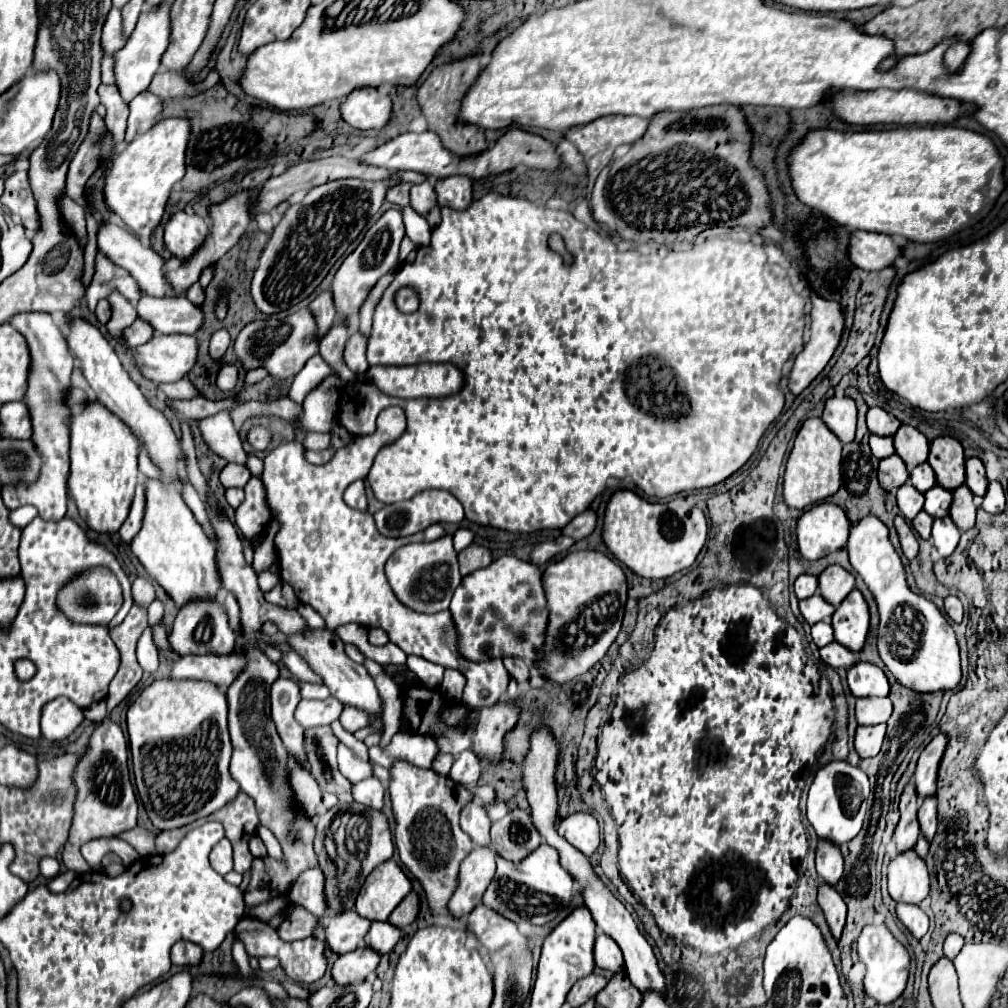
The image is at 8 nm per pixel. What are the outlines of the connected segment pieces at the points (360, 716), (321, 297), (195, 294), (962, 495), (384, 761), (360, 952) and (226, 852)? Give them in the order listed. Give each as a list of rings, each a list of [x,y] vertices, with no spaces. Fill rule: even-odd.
[[[349,705],[343,709],[339,721],[341,721],[343,729],[347,729],[351,733],[355,733],[355,731],[359,731],[359,729],[363,729],[363,727],[369,725],[369,717],[363,711],[359,711],[355,707],[349,707]]]
[[[329,289],[321,291],[313,301],[311,301],[311,311],[315,315],[317,327],[319,327],[319,335],[325,335],[329,331],[329,327],[333,325],[337,313],[335,313],[335,303],[333,303],[333,293]]]
[[[197,282],[187,290],[186,297],[193,304],[201,306],[205,300],[205,290],[200,286],[199,282]]]
[[[961,485],[959,489],[955,489],[949,515],[961,531],[967,531],[975,525],[975,511],[977,511],[977,507],[973,503],[973,493],[969,491],[969,487]]]
[[[397,733],[393,735],[389,747],[369,747],[369,759],[377,765],[389,769],[395,759],[409,761],[413,765],[421,765],[425,769],[431,769],[431,759],[435,759],[439,753],[435,739],[427,735],[415,735],[415,733]]]
[[[359,947],[351,953],[341,955],[333,969],[331,969],[331,977],[337,985],[353,985],[359,981],[365,981],[369,973],[373,973],[379,965],[379,953],[375,953],[369,947]]]
[[[223,837],[211,851],[211,867],[225,875],[229,871],[233,871],[233,857],[231,857],[231,843]]]

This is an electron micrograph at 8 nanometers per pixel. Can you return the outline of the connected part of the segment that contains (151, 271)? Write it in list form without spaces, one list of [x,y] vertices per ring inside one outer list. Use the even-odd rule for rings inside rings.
[[[113,219],[113,221],[107,221],[107,223],[99,225],[99,231],[97,231],[97,249],[99,249],[101,255],[111,259],[115,265],[127,269],[135,277],[135,281],[139,283],[143,293],[153,295],[153,297],[163,297],[171,289],[169,283],[163,277],[163,259],[147,243],[143,243],[141,239],[131,235],[129,229],[121,221]]]

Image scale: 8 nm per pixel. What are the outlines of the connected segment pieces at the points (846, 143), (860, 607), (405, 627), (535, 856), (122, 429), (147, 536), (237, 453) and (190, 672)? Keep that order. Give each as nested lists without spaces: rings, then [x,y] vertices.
[[[911,125],[911,127],[891,129],[891,131],[857,131],[857,133],[841,133],[841,131],[831,131],[831,129],[815,129],[815,131],[811,131],[803,139],[803,143],[799,143],[791,151],[789,163],[791,163],[793,189],[795,189],[797,197],[799,197],[799,201],[803,201],[805,205],[811,205],[811,207],[823,211],[827,217],[831,217],[839,225],[847,225],[853,231],[861,229],[861,231],[879,231],[879,233],[887,233],[887,235],[903,235],[905,239],[917,241],[917,243],[935,243],[935,241],[941,241],[945,237],[951,237],[951,235],[963,231],[977,217],[977,213],[981,217],[981,213],[987,207],[989,199],[991,199],[991,209],[993,209],[995,201],[999,199],[1001,191],[1005,189],[1003,159],[1001,159],[999,151],[995,149],[993,141],[987,135],[981,135],[981,133],[975,133],[975,131],[969,131],[969,129],[961,129],[961,127],[953,127],[953,125],[943,125],[943,127],[919,127],[919,125]]]
[[[853,589],[849,597],[839,605],[831,625],[837,643],[851,651],[861,651],[869,631],[869,609],[859,589]]]
[[[387,407],[377,417],[377,431],[375,433],[367,435],[367,437],[354,438],[345,449],[339,449],[339,453],[335,453],[331,457],[331,463],[325,463],[325,465],[309,465],[305,461],[304,446],[296,440],[283,443],[277,449],[269,451],[269,455],[265,457],[265,471],[263,471],[261,479],[267,487],[271,513],[281,523],[281,531],[275,535],[275,549],[277,549],[277,557],[279,557],[279,575],[285,583],[289,583],[293,587],[293,591],[301,603],[309,603],[325,619],[327,629],[335,631],[335,627],[345,625],[345,623],[357,623],[357,625],[363,625],[365,629],[381,627],[387,633],[389,641],[399,645],[399,649],[403,649],[403,653],[417,655],[417,657],[423,657],[431,663],[461,671],[467,679],[461,703],[469,711],[485,709],[487,705],[495,705],[503,697],[503,693],[509,685],[509,677],[507,677],[507,671],[503,667],[503,661],[493,659],[487,663],[471,663],[471,661],[463,659],[457,653],[457,635],[455,635],[455,625],[451,621],[451,613],[441,611],[441,613],[425,615],[425,613],[417,613],[413,609],[407,609],[393,595],[393,591],[387,583],[385,571],[383,571],[389,555],[393,555],[395,549],[399,549],[407,543],[413,543],[413,541],[419,543],[419,541],[435,541],[435,539],[445,537],[447,533],[445,533],[443,525],[431,525],[425,531],[415,533],[411,537],[391,539],[391,537],[383,537],[377,531],[375,521],[371,519],[371,513],[367,513],[367,511],[361,513],[361,511],[349,509],[347,503],[343,501],[345,487],[348,487],[353,481],[364,479],[368,475],[379,449],[395,443],[395,439],[399,439],[403,435],[405,425],[407,425],[407,419],[405,419],[403,409],[401,407]]]
[[[541,843],[539,849],[535,849],[517,865],[497,857],[497,875],[485,891],[483,903],[511,921],[527,919],[533,925],[545,925],[559,917],[571,905],[573,891],[575,881],[563,869],[563,865],[559,865],[559,851],[547,843]]]
[[[93,401],[81,415],[71,419],[71,477],[69,493],[77,503],[81,519],[97,533],[117,533],[131,509],[139,481],[137,455],[141,447],[131,429],[107,407]]]
[[[149,479],[145,485],[147,511],[143,527],[131,543],[131,551],[141,561],[149,577],[165,589],[179,609],[191,601],[215,601],[223,589],[215,561],[215,547],[195,521],[175,485],[161,485],[159,479]]]
[[[219,411],[211,415],[211,421],[199,421],[201,433],[207,441],[207,445],[221,455],[223,459],[239,465],[247,465],[247,453],[243,449],[243,443],[237,435],[237,429],[233,427],[231,413],[229,411]]]
[[[185,655],[179,657],[171,667],[171,679],[201,679],[217,685],[219,689],[227,689],[231,681],[243,669],[245,657],[231,655]]]

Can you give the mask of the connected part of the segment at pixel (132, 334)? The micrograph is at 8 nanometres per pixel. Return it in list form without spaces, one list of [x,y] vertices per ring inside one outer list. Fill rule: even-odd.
[[[137,319],[131,327],[125,329],[125,333],[123,333],[123,341],[125,341],[125,345],[127,345],[129,349],[135,349],[135,347],[147,343],[147,341],[151,339],[151,335],[153,335],[151,325],[147,325],[145,321]]]

